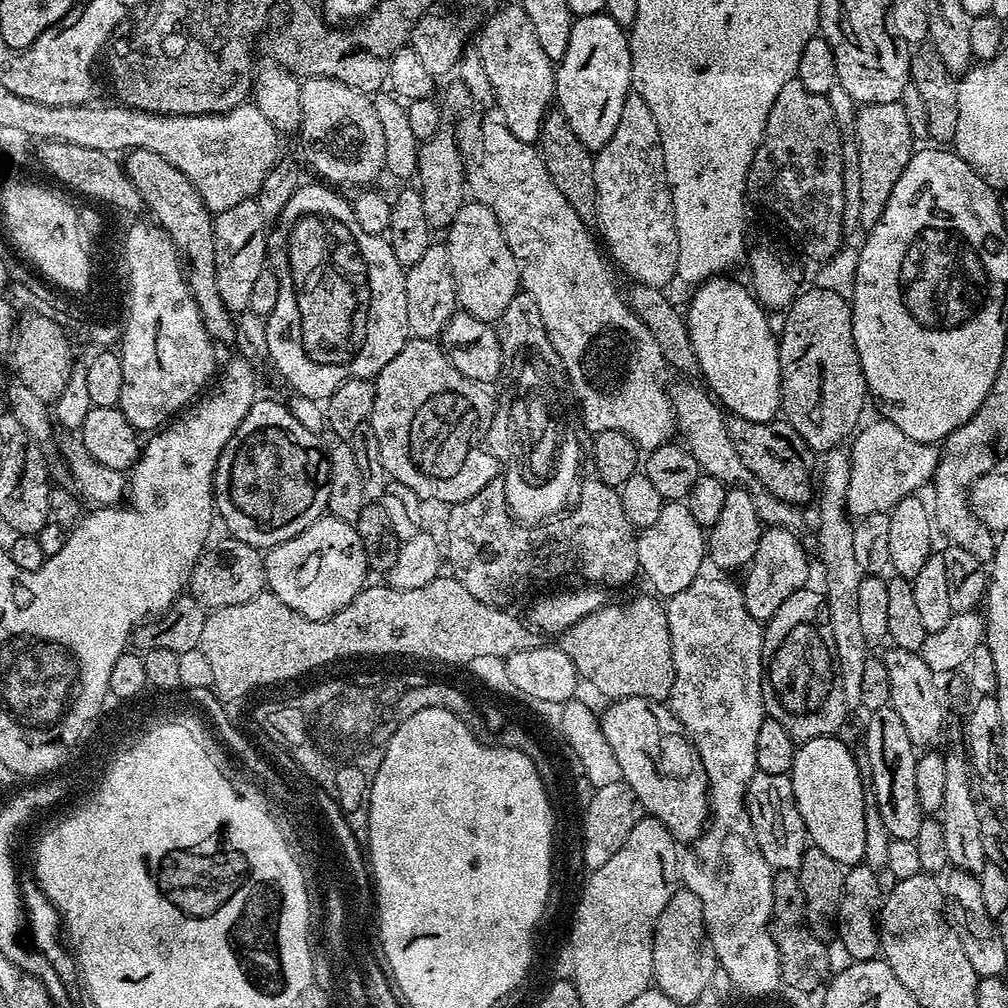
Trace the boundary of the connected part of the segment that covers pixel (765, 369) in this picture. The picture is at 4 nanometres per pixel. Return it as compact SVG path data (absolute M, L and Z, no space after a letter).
M717 274L713 276L711 280L704 281L703 284L699 285L699 287L693 291L696 293L693 294L692 301L688 304L688 310L686 309L686 321L690 342L693 344L693 352L697 355L697 360L700 363L700 376L702 377L703 383L706 385L707 391L733 416L741 416L750 422L770 422L771 420L777 419L778 413L781 411L780 345L778 343L778 336L774 328L772 332L771 326L768 325L768 320L764 317L764 315L766 315L765 309L762 307L760 301L756 299L755 295L753 295L745 285L744 289L738 281L727 280L728 278L727 275Z

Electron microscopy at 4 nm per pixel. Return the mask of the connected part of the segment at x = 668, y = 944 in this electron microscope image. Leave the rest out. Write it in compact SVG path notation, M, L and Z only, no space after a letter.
M681 887L670 898L670 902L666 902L666 910L662 910L652 935L652 949L652 978L655 987L678 1006L687 1006L694 1002L717 965L698 894Z

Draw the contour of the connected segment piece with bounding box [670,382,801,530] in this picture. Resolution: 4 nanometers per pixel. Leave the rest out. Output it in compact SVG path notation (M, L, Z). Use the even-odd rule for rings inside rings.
M696 382L684 383L688 384L671 385L672 410L676 414L676 428L679 435L680 432L684 435L683 443L690 450L690 454L698 458L701 473L718 478L723 484L748 489L748 493L754 498L754 506L758 506L761 525L799 529L801 509L790 502L782 502L774 498L774 494L764 489L758 482L758 478L754 478L754 474L746 470L742 458L738 458L738 450L734 450L734 442L730 442L725 409L699 383L698 385Z

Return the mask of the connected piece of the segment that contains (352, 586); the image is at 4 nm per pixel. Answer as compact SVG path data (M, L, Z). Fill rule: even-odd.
M327 514L314 521L302 534L282 542L278 546L267 549L264 557L264 578L267 591L274 593L290 610L302 614L311 620L325 620L338 610L342 610L353 598L365 587L367 576L370 576L370 569L366 562L366 550L362 546L362 538L358 538L358 530L355 524L347 524L338 518Z

